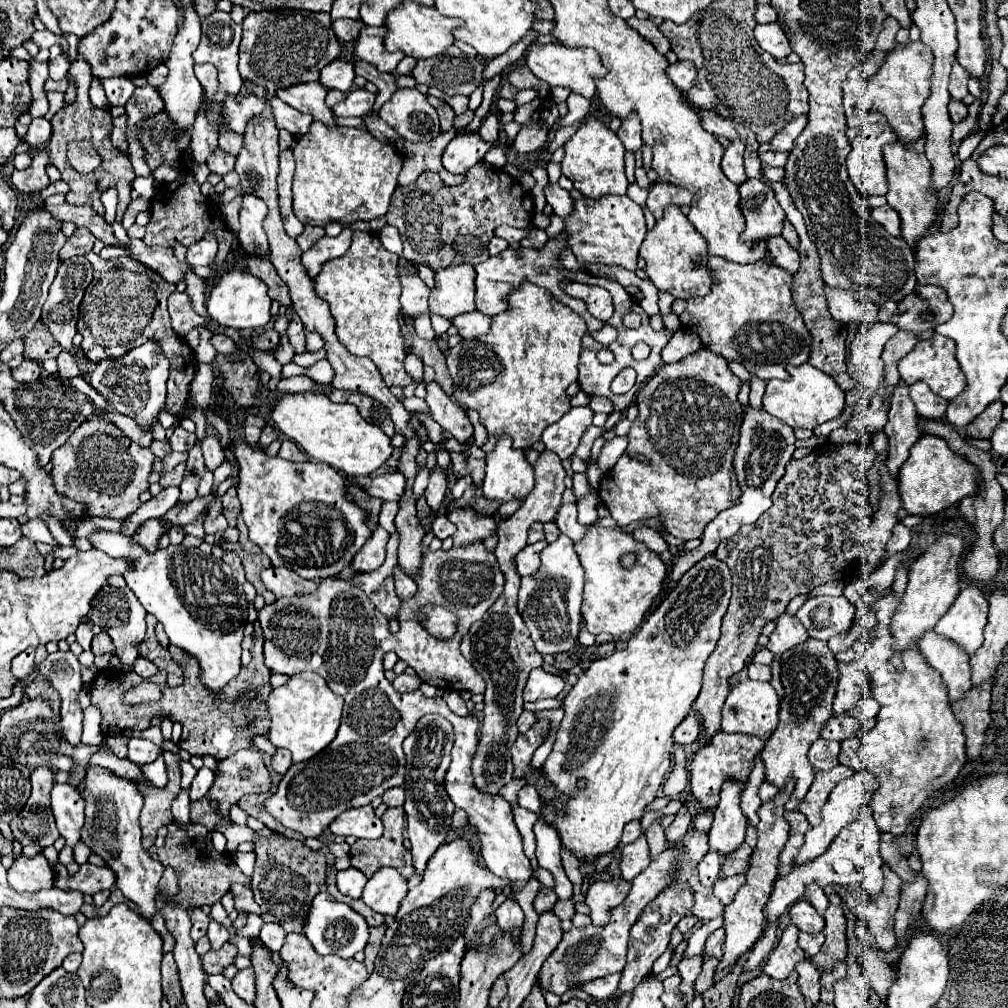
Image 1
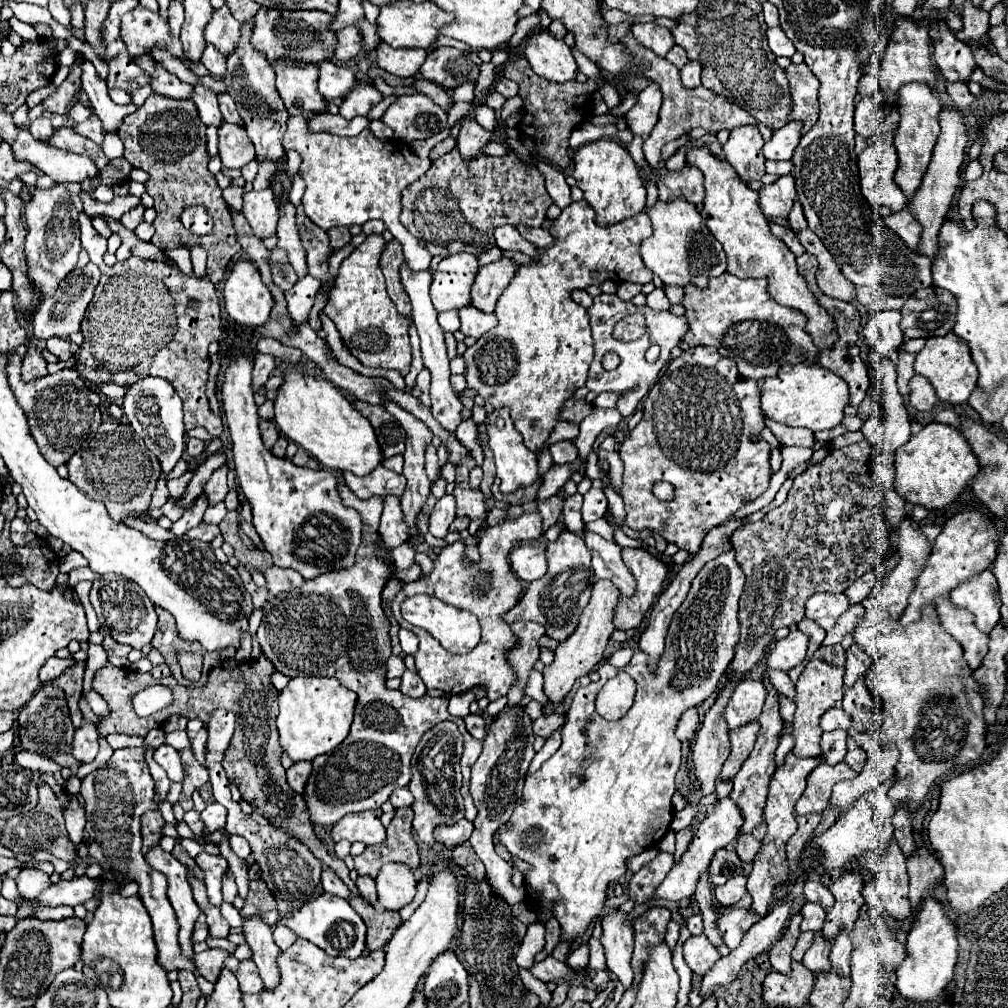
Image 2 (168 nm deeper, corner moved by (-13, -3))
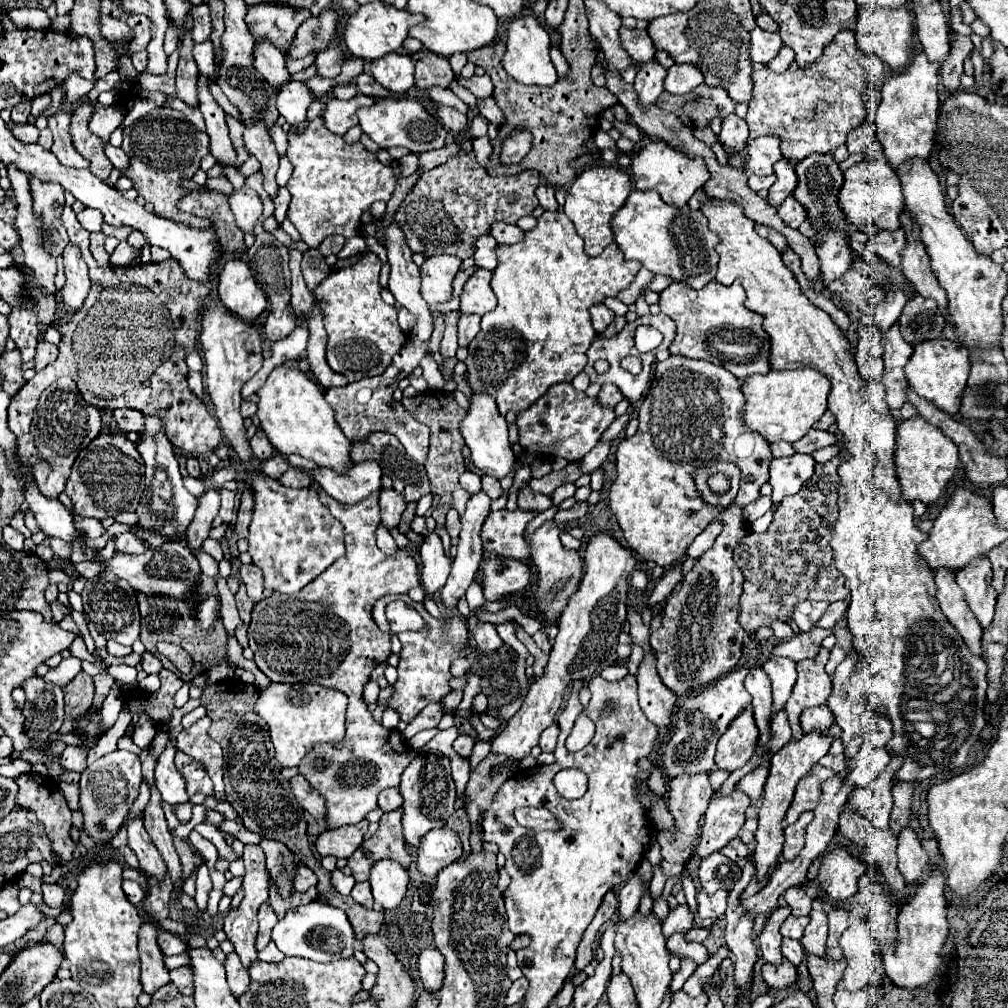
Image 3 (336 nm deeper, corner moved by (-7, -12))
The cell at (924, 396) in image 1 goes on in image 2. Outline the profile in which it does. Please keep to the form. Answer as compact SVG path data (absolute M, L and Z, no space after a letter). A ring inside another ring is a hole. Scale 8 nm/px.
M913 376L913 380L909 382L909 402L915 410L919 412L929 412L929 410L935 410L935 406L939 404L939 398L935 396L935 390L933 386L929 384L927 378L923 376Z

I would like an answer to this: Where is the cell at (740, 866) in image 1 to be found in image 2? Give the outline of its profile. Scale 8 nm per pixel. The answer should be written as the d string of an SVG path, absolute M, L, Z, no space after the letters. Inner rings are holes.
M741 834L741 838L737 838L737 854L743 862L753 862L759 848L761 848L761 842L755 840L751 834Z

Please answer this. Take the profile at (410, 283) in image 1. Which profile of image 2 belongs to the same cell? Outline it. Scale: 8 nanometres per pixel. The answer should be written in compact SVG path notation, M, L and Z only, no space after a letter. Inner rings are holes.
M291 116L287 120L283 146L297 150L303 158L299 172L305 180L303 208L307 218L311 218L321 230L333 226L361 226L373 218L383 220L387 230L401 242L409 270L415 274L429 270L433 256L417 244L417 238L413 238L409 230L401 226L399 214L403 188L423 176L429 170L431 160L419 158L405 142L375 138L369 128L357 136L335 136L329 132L307 134L305 122L303 116Z

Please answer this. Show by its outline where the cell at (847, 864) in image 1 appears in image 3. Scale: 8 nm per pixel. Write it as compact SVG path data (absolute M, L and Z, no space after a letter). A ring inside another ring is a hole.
M891 753L891 761L885 767L885 771L869 787L855 789L849 797L851 807L855 807L861 815L871 819L873 825L879 829L889 827L889 813L893 807L891 787L893 787L893 777L899 767L901 767L901 757Z

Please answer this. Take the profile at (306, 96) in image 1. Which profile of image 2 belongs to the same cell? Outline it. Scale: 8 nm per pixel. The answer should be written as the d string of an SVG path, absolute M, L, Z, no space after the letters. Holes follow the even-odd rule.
M273 62L277 72L277 90L291 116L299 114L323 114L327 100L317 90L317 66L293 66L293 62Z

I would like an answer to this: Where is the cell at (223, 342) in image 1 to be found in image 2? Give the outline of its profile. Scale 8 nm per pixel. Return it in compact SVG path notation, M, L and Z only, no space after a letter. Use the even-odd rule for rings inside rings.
M253 352L253 390L257 392L269 378L271 370L275 368L275 360L271 354L261 354L261 352Z

